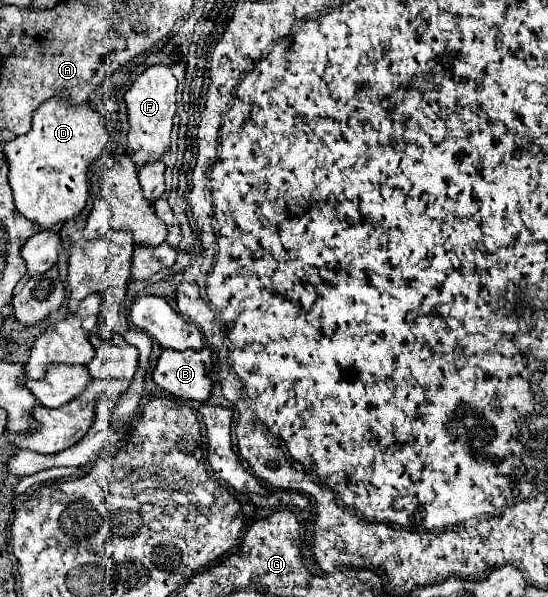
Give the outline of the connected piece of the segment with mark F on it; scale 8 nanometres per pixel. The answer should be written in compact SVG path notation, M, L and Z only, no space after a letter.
M152 65L140 73L134 83L124 93L124 103L128 111L128 155L142 167L142 163L158 161L170 147L172 117L176 111L176 77L168 65Z

